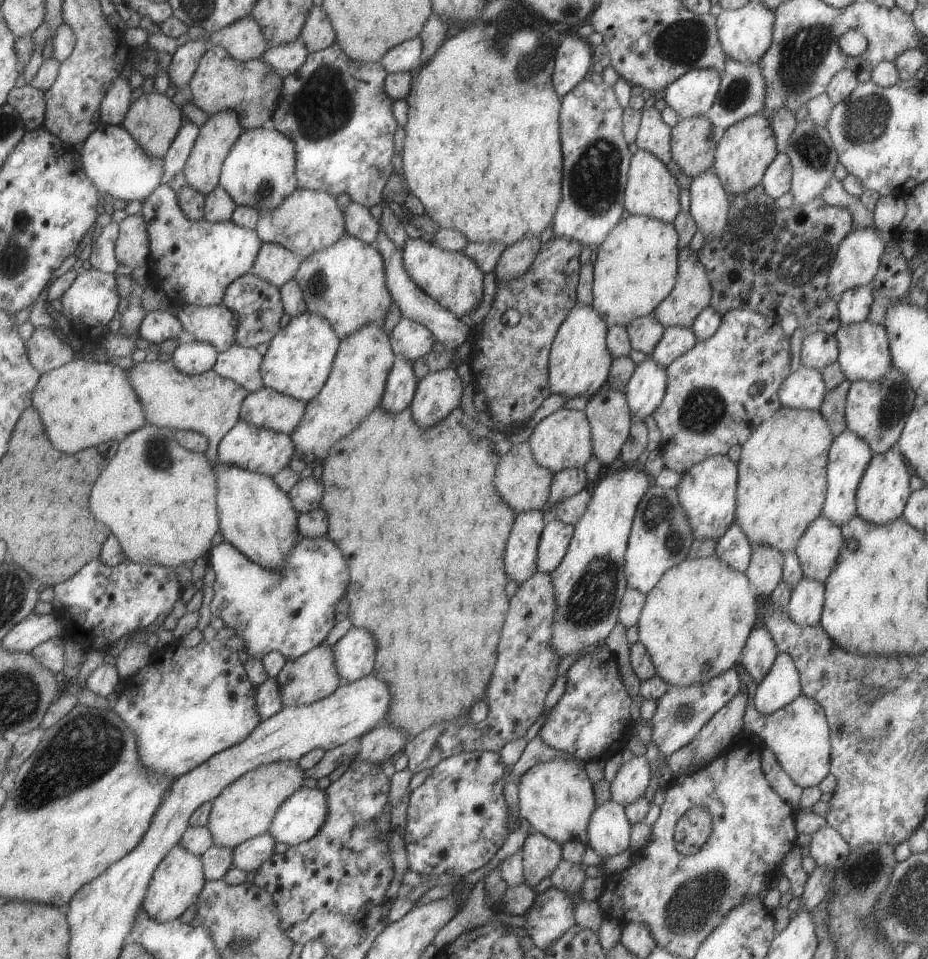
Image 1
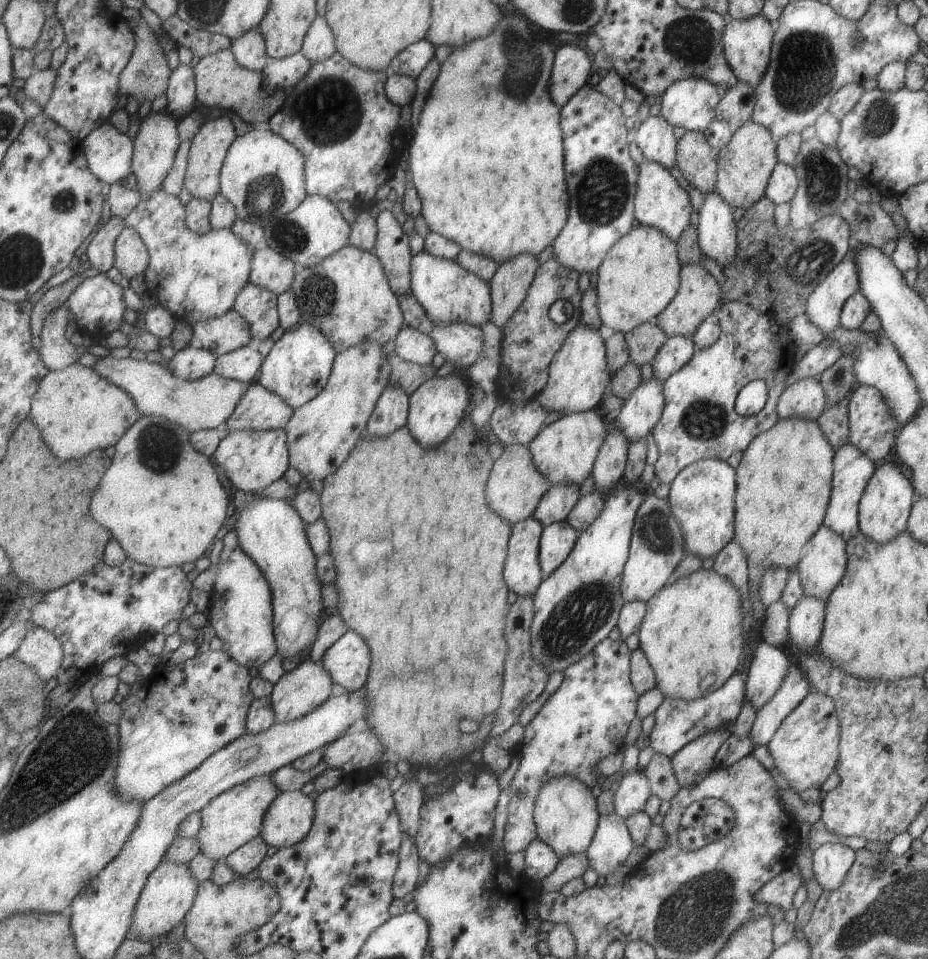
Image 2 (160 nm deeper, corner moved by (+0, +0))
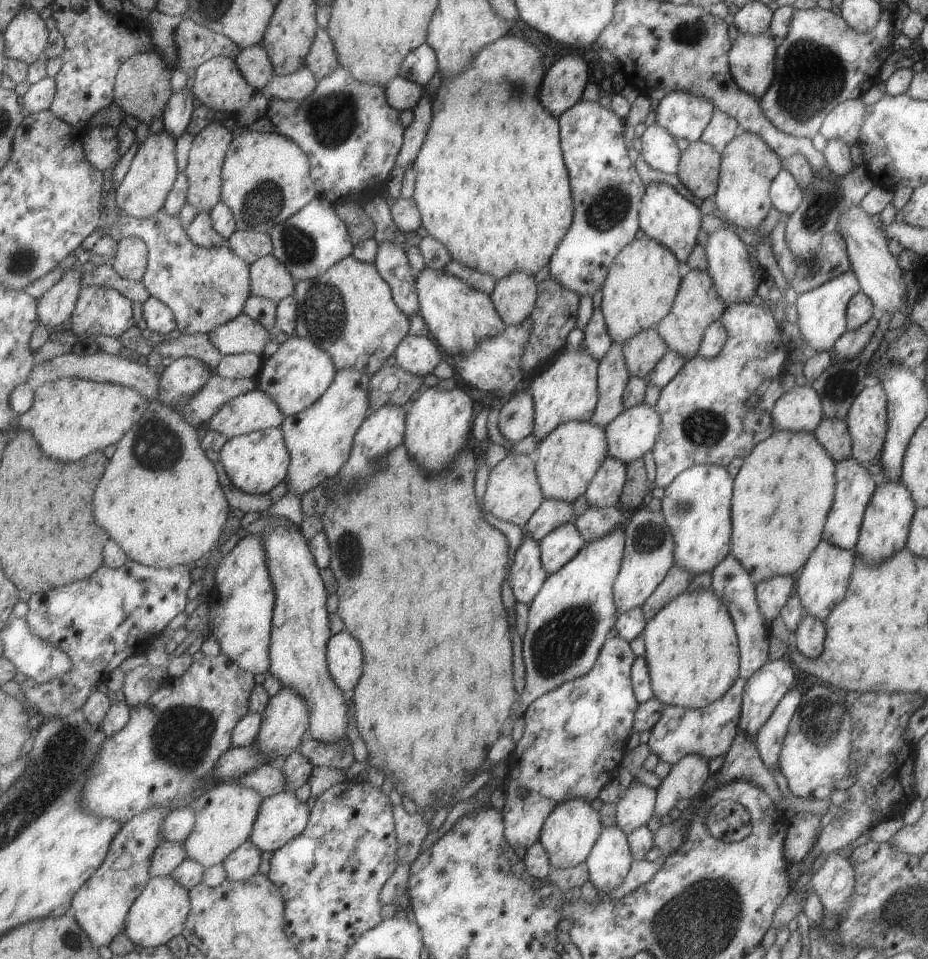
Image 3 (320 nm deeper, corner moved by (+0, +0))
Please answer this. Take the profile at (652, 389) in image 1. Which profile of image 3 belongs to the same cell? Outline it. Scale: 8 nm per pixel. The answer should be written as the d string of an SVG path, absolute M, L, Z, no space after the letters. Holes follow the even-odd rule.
M641 402L641 404L635 404L631 408L624 409L619 416L615 416L605 426L604 432L607 442L606 456L617 458L617 460L621 460L625 465L629 464L631 460L642 458L642 455L647 450L653 449L655 438L659 434L660 424L659 414L647 402Z

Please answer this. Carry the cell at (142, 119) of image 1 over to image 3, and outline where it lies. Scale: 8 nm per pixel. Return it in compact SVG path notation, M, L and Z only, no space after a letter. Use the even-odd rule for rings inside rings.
M164 128L157 134L148 134L142 143L127 177L116 189L117 204L128 215L141 219L151 218L153 214L157 214L165 207L167 198L180 174L176 139Z

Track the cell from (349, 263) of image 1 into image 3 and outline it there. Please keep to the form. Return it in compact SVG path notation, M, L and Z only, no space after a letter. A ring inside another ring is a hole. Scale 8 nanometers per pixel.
M345 256L343 260L335 262L315 279L295 282L293 292L297 306L295 335L309 338L321 350L325 350L333 362L335 371L341 368L355 368L371 377L385 365L387 357L394 353L397 344L408 334L408 317L395 306L389 286L377 273L374 264L359 262L353 256Z

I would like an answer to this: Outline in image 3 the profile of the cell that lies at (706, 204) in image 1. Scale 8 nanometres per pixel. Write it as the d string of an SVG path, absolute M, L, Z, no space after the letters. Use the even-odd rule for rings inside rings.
M720 227L707 234L704 245L707 258L707 271L717 296L721 298L723 306L729 308L733 304L747 303L756 295L759 280L762 278L760 270L753 266L746 250L746 242L742 241L730 228Z

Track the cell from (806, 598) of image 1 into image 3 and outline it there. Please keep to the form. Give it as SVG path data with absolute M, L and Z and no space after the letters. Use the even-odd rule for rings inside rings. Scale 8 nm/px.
M803 614L793 634L796 653L809 659L817 658L821 654L826 636L824 622Z

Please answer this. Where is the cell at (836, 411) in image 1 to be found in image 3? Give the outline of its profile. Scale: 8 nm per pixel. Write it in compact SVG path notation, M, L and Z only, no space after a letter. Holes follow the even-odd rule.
M823 417L813 434L834 464L851 455L852 443L845 420Z

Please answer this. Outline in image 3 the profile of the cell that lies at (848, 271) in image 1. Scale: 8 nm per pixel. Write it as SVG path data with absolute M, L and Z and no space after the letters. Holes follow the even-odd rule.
M850 270L827 280L818 288L797 295L794 303L797 316L799 316L797 326L804 342L802 348L807 354L831 351L835 340L846 332L846 307L857 292L860 292L860 287Z

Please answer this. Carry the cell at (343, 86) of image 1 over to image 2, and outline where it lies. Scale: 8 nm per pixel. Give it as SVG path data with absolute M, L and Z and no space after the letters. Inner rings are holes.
M333 53L329 58L322 61L314 62L305 76L294 84L294 87L286 92L283 104L277 114L271 115L264 127L271 129L275 134L282 136L287 142L296 146L304 156L304 185L308 195L317 195L324 199L330 200L333 204L347 200L357 210L370 208L375 204L375 191L381 184L387 183L392 177L399 164L400 157L407 150L409 145L408 134L402 131L397 125L399 118L400 106L395 106L385 94L384 82L388 72L370 71L357 68L354 64L346 61L339 53Z

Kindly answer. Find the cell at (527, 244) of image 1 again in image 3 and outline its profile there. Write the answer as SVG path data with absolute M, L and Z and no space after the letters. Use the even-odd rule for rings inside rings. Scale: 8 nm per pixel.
M515 270L496 280L489 298L505 327L521 325L533 310L536 298L535 280L527 272Z

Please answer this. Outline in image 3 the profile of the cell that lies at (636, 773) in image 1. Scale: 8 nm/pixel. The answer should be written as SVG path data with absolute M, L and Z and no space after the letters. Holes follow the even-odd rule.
M644 784L629 786L621 798L615 800L615 822L625 835L646 824L654 815L656 790Z

